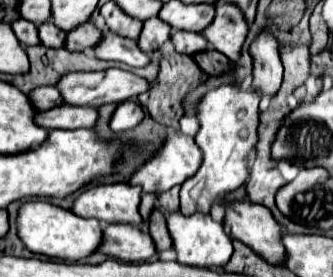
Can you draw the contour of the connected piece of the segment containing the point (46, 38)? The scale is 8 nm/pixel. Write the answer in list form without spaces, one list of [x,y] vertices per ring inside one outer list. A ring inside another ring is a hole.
[[[43,22],[43,24],[37,26],[37,30],[39,30],[41,44],[45,44],[45,46],[49,46],[49,48],[59,48],[59,46],[63,46],[65,34],[63,34],[63,30],[59,30],[53,22]]]

